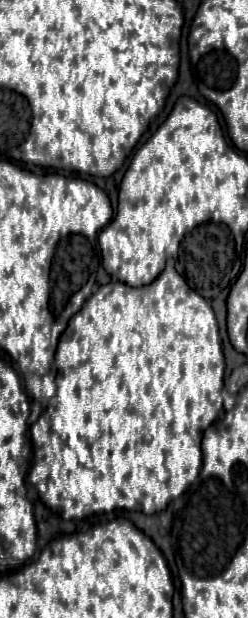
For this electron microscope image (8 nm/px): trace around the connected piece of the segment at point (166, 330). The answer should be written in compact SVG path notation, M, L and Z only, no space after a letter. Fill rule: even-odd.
M167 264L167 268L163 270L163 276L159 276L155 284L149 284L143 288L131 288L121 282L100 286L87 300L87 304L81 308L81 312L77 312L69 321L67 330L63 332L59 340L55 366L57 367L55 401L49 402L41 418L30 426L31 439L35 440L35 447L31 472L27 476L27 480L35 487L41 500L55 514L59 514L65 520L81 520L93 514L107 514L107 512L113 512L115 508L121 508L121 510L135 510L135 512L143 512L151 516L165 510L171 500L179 498L195 482L203 464L203 452L201 452L203 430L215 424L223 412L221 390L223 390L223 376L225 376L225 358L221 350L221 338L219 338L219 328L217 328L217 318L213 308L197 292L193 292L187 286L187 282L175 272L173 264ZM173 416L177 416L177 422L179 422L177 426L167 424Z

